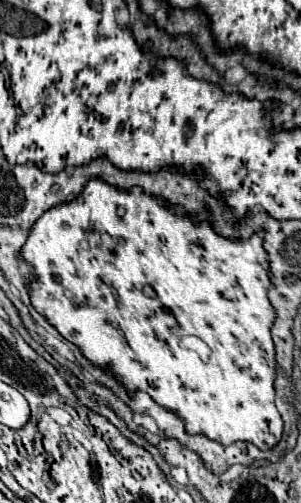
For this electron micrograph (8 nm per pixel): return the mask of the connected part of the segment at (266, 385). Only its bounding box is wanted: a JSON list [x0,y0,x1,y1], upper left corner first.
[20,177,284,451]

